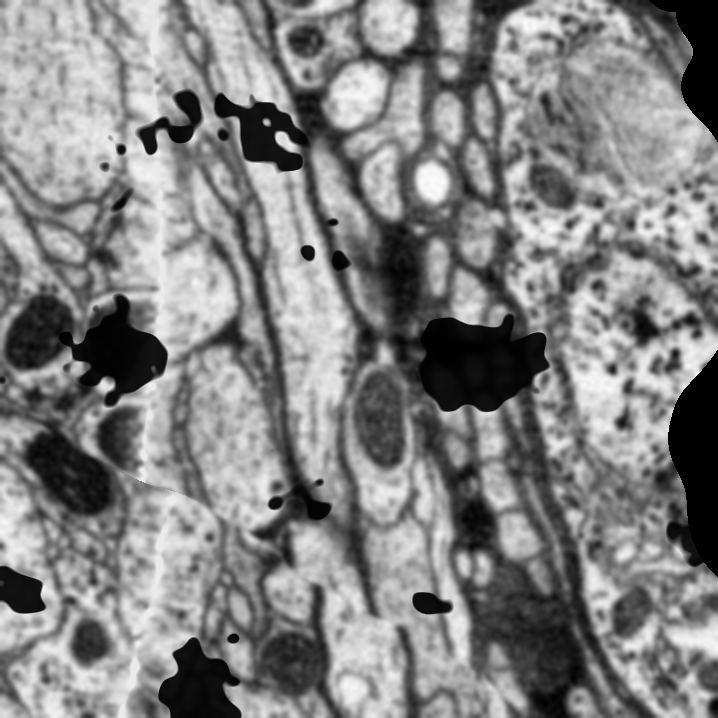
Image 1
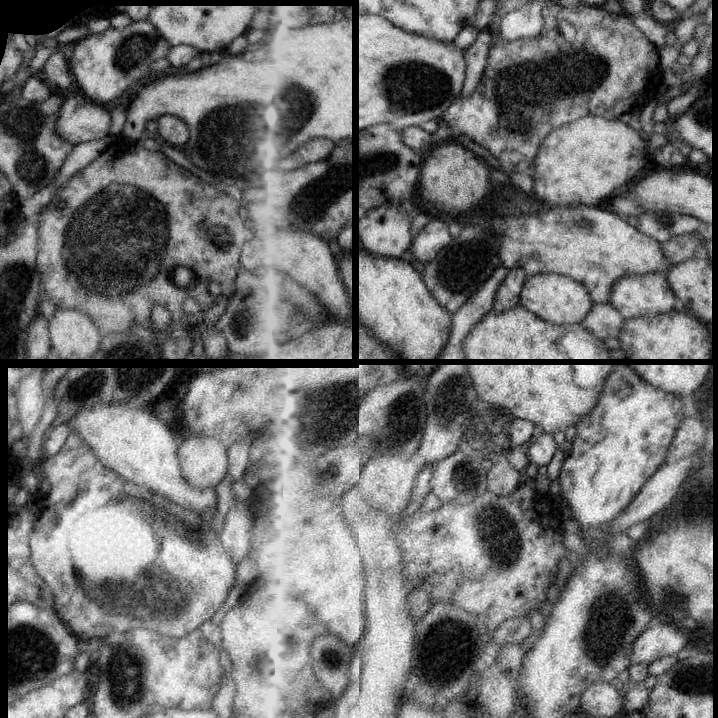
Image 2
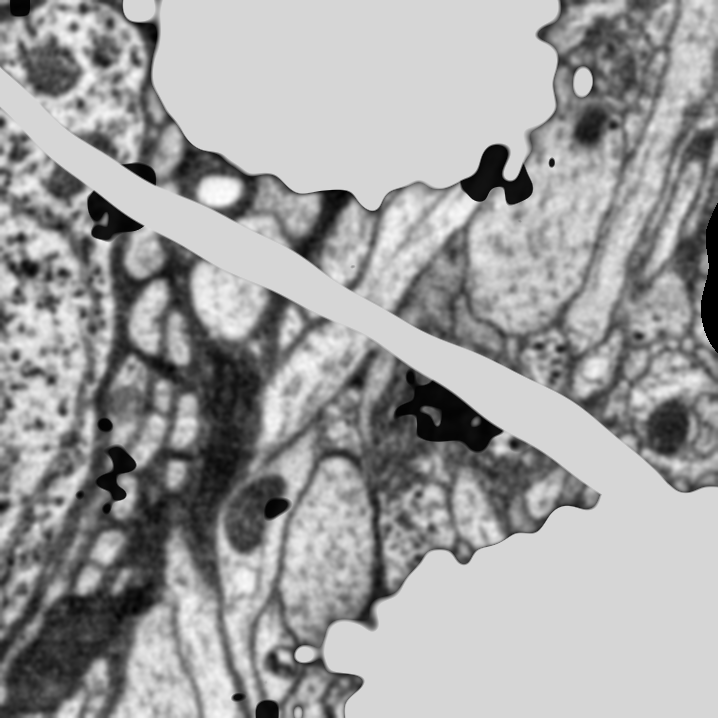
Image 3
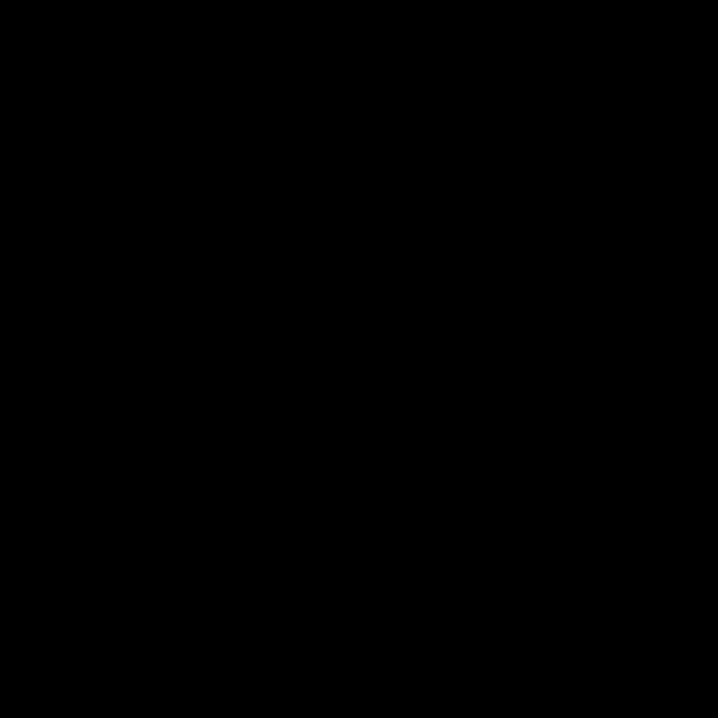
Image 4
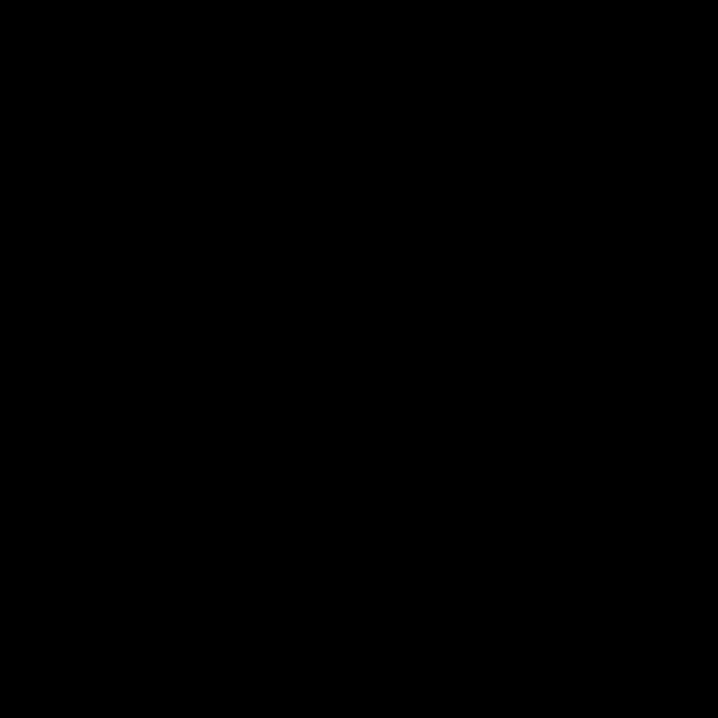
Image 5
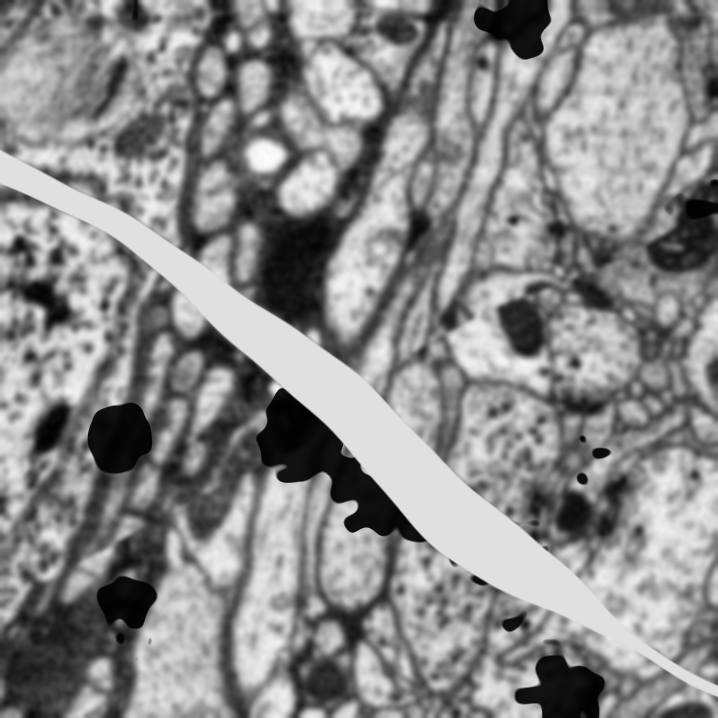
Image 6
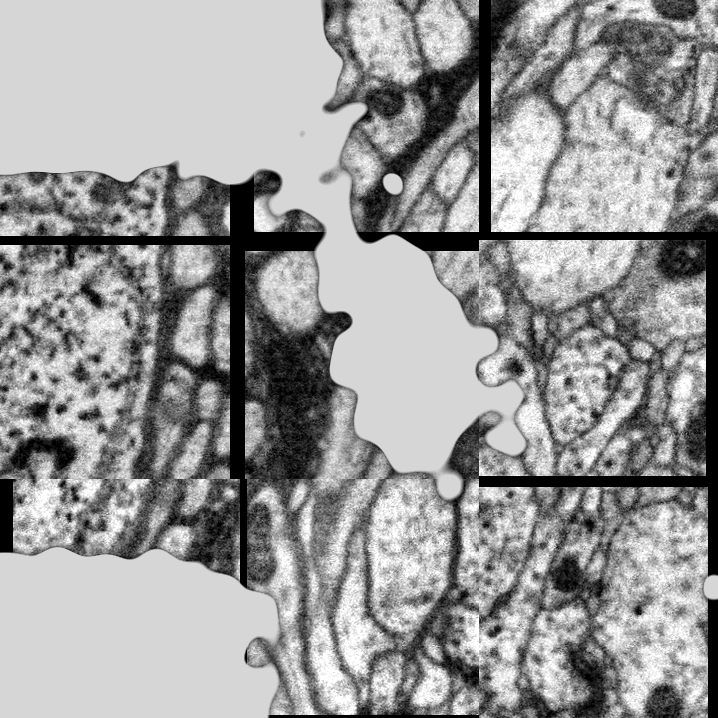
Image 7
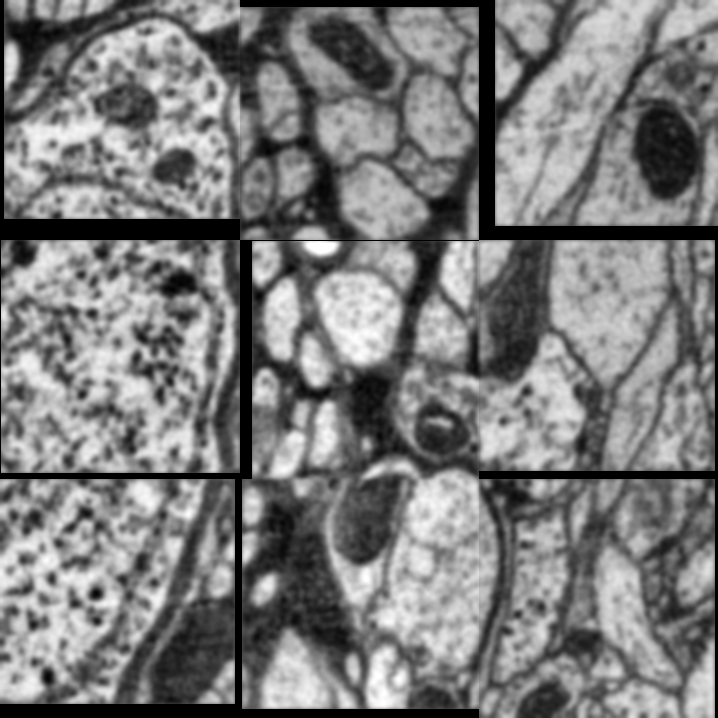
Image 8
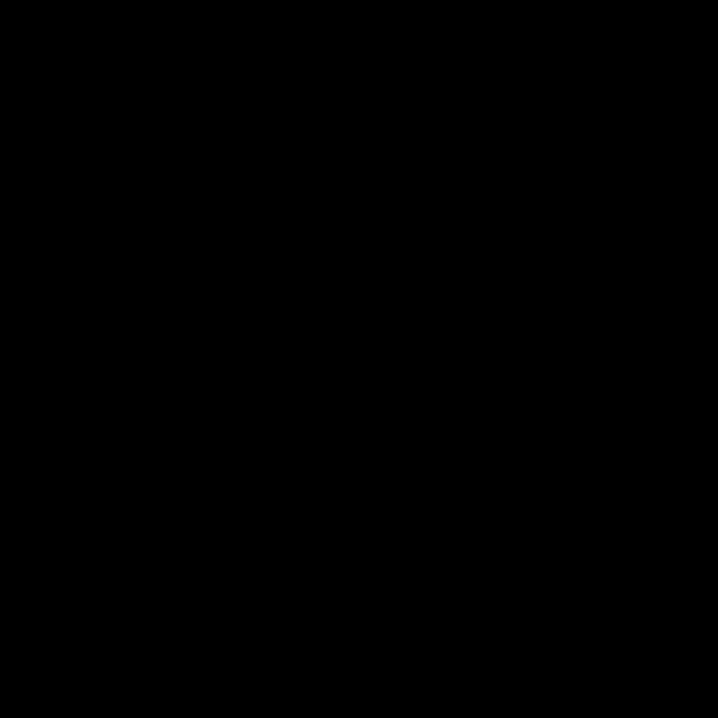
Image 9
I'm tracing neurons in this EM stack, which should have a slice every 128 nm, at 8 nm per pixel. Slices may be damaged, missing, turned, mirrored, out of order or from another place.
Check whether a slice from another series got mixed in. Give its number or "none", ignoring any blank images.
2

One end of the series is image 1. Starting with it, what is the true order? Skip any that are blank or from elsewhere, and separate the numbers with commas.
1, 6, 7, 3, 8

